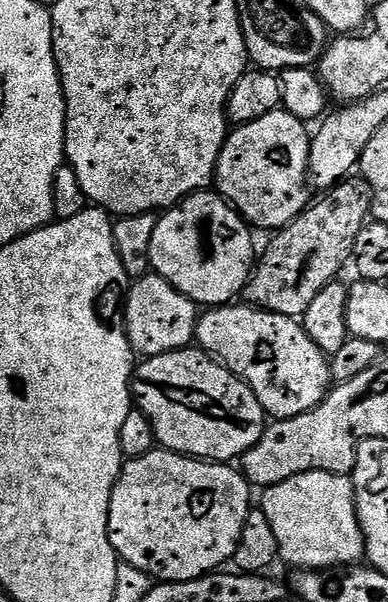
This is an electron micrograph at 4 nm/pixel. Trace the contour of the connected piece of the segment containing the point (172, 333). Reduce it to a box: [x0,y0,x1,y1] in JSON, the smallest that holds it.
[123,275,198,358]

